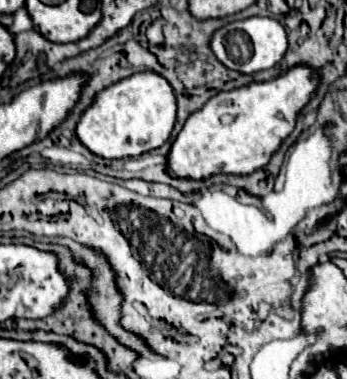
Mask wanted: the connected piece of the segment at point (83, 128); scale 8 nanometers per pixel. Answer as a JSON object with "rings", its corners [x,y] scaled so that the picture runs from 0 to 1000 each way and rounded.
{"rings":[[[401,190],[280,248],[268,280],[245,290],[222,327],[222,364],[251,396],[291,417],[401,412],[481,375],[504,327],[504,301],[510,269],[493,222],[452,190]]]}

